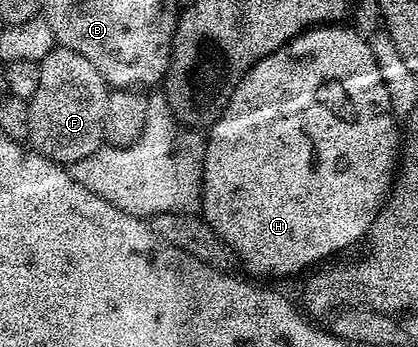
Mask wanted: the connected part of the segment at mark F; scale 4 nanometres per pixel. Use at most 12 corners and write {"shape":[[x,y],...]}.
{"shape":[[56,47],[29,102],[30,147],[64,166],[105,144],[111,91]]}

